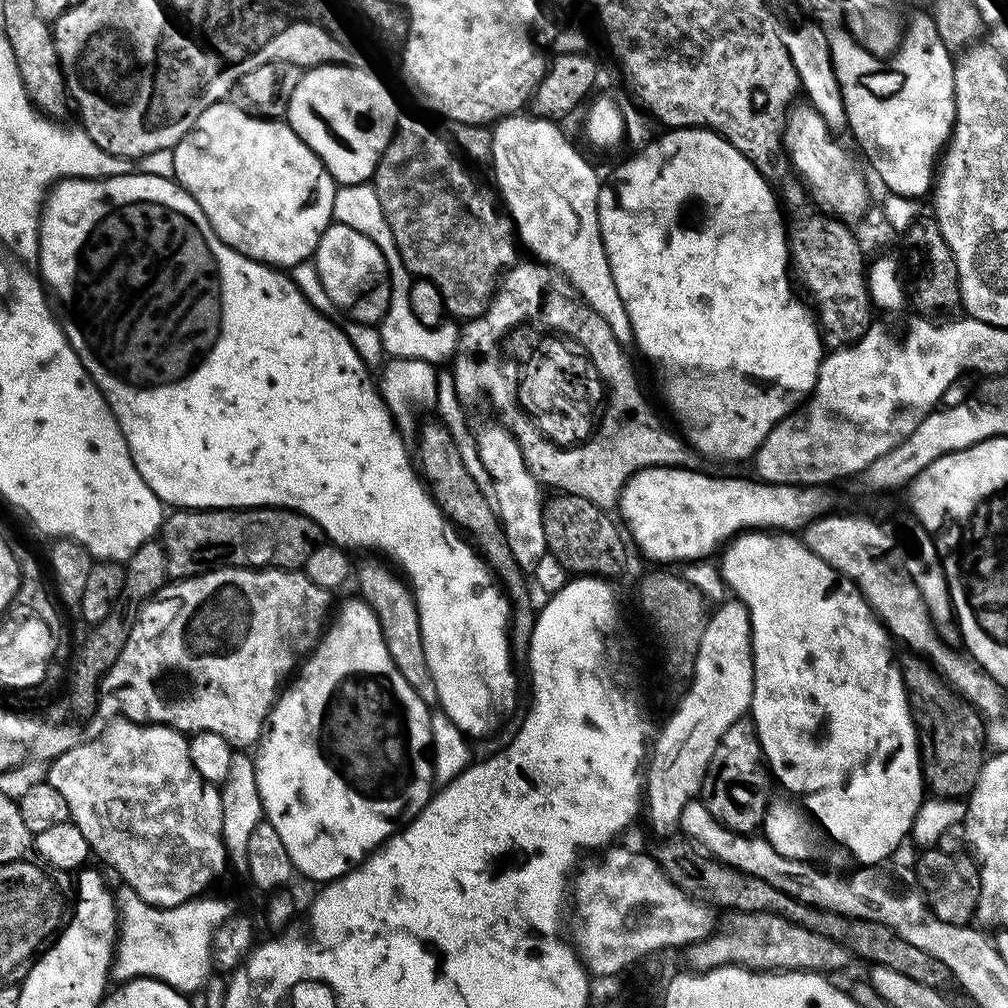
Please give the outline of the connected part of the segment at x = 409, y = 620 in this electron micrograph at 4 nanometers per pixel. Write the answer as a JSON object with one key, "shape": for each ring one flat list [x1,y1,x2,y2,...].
{"shape":[[383,559,380,560,364,560,357,568,355,565,354,580,356,576,356,584,360,587,359,595,370,606,370,610,374,610,382,626,386,650,390,650,390,658,394,666,398,666,402,678,410,682,414,694,418,694,424,704,435,705,438,701,438,686,434,686,434,674,430,674,430,665,426,662,426,646,422,646,416,600,407,583]]}

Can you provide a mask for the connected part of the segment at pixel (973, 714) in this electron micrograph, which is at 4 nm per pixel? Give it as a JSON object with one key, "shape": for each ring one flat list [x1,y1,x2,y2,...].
{"shape":[[908,659,912,660,903,661,902,671,904,684,908,688,908,703,912,705,912,717,916,720,916,730,920,734,920,758,927,791,933,797,967,797,978,782,978,774,986,759,985,721,967,700,949,691,945,681,931,667,919,664,916,661,919,659]]}

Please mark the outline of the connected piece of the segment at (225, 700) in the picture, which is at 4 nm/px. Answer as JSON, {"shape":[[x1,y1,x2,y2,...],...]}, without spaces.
{"shape":[[214,568,194,576,177,579,175,582,165,583,164,587,156,591,155,596,145,600,140,607,140,612,136,615,136,625,130,630,130,638,126,638,126,646,122,646,122,654,118,654,114,666,110,666,110,670,102,678,100,699,96,702,95,715,101,716,101,721,104,722,123,718,133,720,135,724,169,724,171,728,176,728,185,734,202,731,222,734,222,738,226,738,226,742,236,750,247,749,244,748,247,744,255,745,264,731,268,714,276,703,282,685,293,675,298,661,307,657,320,643,324,629,329,623,330,613,333,611,332,596,333,593,329,589,319,588,312,582,304,570,283,568]]}

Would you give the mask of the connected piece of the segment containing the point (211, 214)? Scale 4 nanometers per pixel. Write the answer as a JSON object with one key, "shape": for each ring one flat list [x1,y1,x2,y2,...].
{"shape":[[215,102,205,103,205,108,192,120,192,125,184,132,184,137,172,148,172,172,175,183,181,189,184,188,192,195,194,203,200,207,202,215,208,219,208,224,212,227,212,232,224,243,225,249,238,252,250,260,258,260,261,264,275,266,277,269,285,270,291,264,300,264,313,255,314,245,318,235,316,228,316,212,312,209,312,180,292,161,292,156,284,148,279,148,280,132,271,124,271,119,259,116,247,116,242,110,238,110,229,104,218,104]]}

